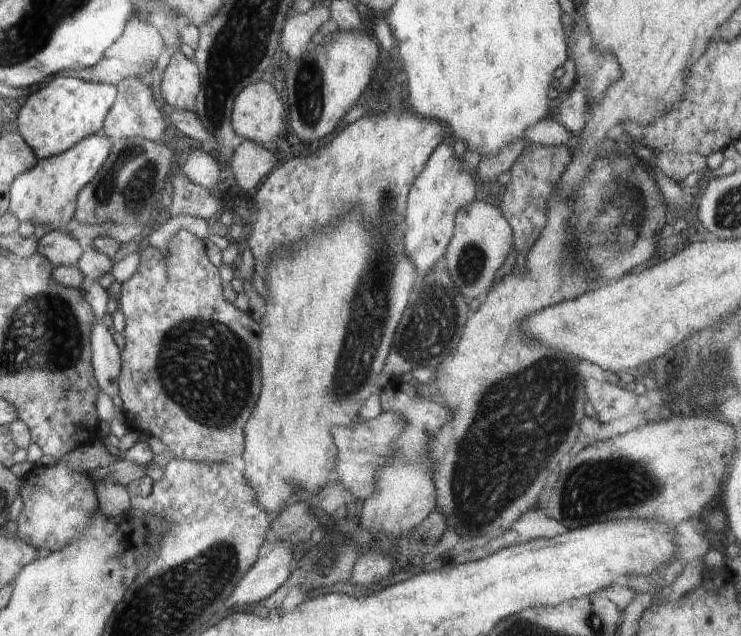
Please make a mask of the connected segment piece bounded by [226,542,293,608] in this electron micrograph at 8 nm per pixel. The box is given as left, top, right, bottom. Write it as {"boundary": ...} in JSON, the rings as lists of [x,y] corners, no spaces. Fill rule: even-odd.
{"boundary":[[[274,542],[265,558],[258,558],[254,566],[246,571],[240,582],[228,598],[226,606],[234,608],[236,604],[262,604],[264,598],[274,594],[290,576],[290,561],[293,550],[282,542]]]}

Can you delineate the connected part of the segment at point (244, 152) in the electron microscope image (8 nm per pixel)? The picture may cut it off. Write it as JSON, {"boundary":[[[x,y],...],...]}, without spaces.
{"boundary":[[[246,139],[233,148],[230,170],[235,182],[242,190],[252,190],[261,184],[277,166],[274,154],[261,144]]]}

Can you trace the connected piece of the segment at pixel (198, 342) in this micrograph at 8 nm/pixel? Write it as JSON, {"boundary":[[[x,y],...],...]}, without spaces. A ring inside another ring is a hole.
{"boundary":[[[186,229],[179,230],[168,244],[168,252],[162,253],[154,247],[148,248],[139,256],[140,263],[134,275],[121,284],[119,304],[126,318],[126,326],[122,332],[125,338],[121,350],[121,377],[119,378],[119,397],[121,398],[122,412],[126,418],[126,425],[148,436],[156,436],[162,440],[166,452],[171,452],[173,459],[189,460],[197,463],[230,463],[231,458],[243,456],[245,445],[245,424],[250,418],[250,412],[258,400],[261,386],[261,352],[259,349],[259,334],[261,328],[258,322],[252,319],[250,311],[241,311],[227,302],[222,295],[222,279],[220,271],[210,262],[204,243]]]}

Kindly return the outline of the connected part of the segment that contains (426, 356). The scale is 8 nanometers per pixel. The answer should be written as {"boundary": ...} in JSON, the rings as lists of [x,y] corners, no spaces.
{"boundary":[[[444,261],[426,276],[418,276],[413,290],[394,333],[387,361],[377,378],[377,388],[391,378],[398,379],[404,372],[412,372],[414,368],[436,368],[456,348],[471,313],[468,302],[455,289]]]}

